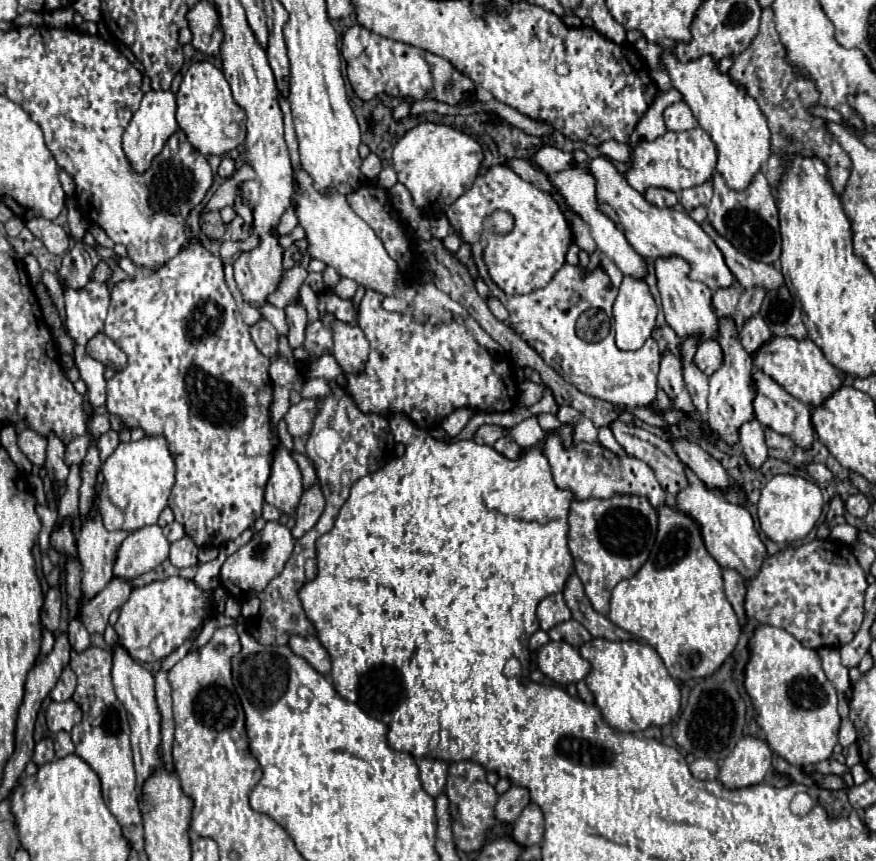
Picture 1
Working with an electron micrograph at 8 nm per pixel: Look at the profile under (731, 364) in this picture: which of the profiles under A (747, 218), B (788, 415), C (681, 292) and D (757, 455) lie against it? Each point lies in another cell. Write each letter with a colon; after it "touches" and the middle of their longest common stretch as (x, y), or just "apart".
A: apart
B: touches (755, 391)
C: touches (718, 330)
D: touches (739, 431)

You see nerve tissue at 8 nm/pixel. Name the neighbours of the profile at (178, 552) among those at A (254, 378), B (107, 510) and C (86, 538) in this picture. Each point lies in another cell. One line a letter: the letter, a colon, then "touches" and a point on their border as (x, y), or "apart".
A: touches (192, 540)
B: apart
C: apart

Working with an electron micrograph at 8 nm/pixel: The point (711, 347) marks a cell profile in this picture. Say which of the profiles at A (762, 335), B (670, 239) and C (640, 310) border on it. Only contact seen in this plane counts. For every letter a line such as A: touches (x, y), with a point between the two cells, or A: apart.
A: apart
B: apart
C: apart

